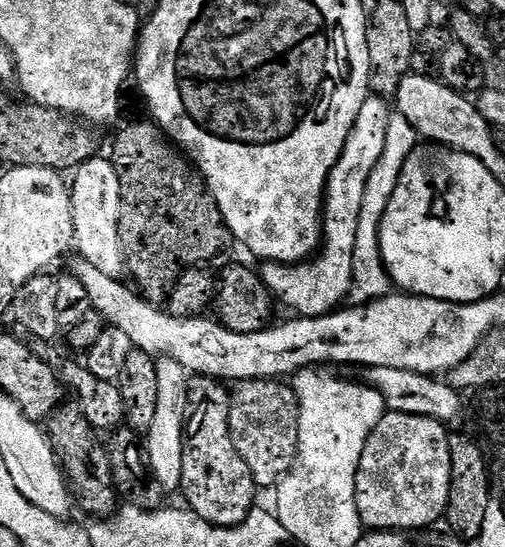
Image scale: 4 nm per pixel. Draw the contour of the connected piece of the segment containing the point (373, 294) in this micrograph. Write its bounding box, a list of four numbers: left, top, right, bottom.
[348,114,418,306]

